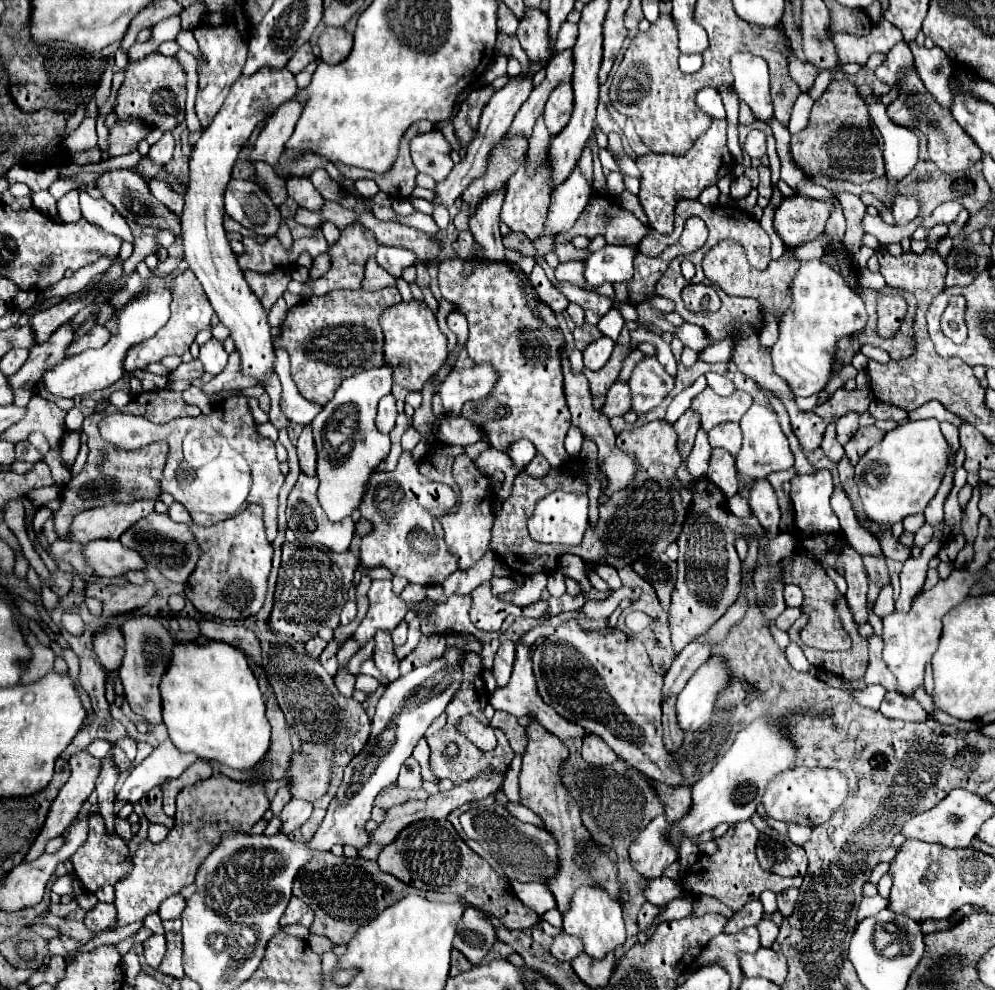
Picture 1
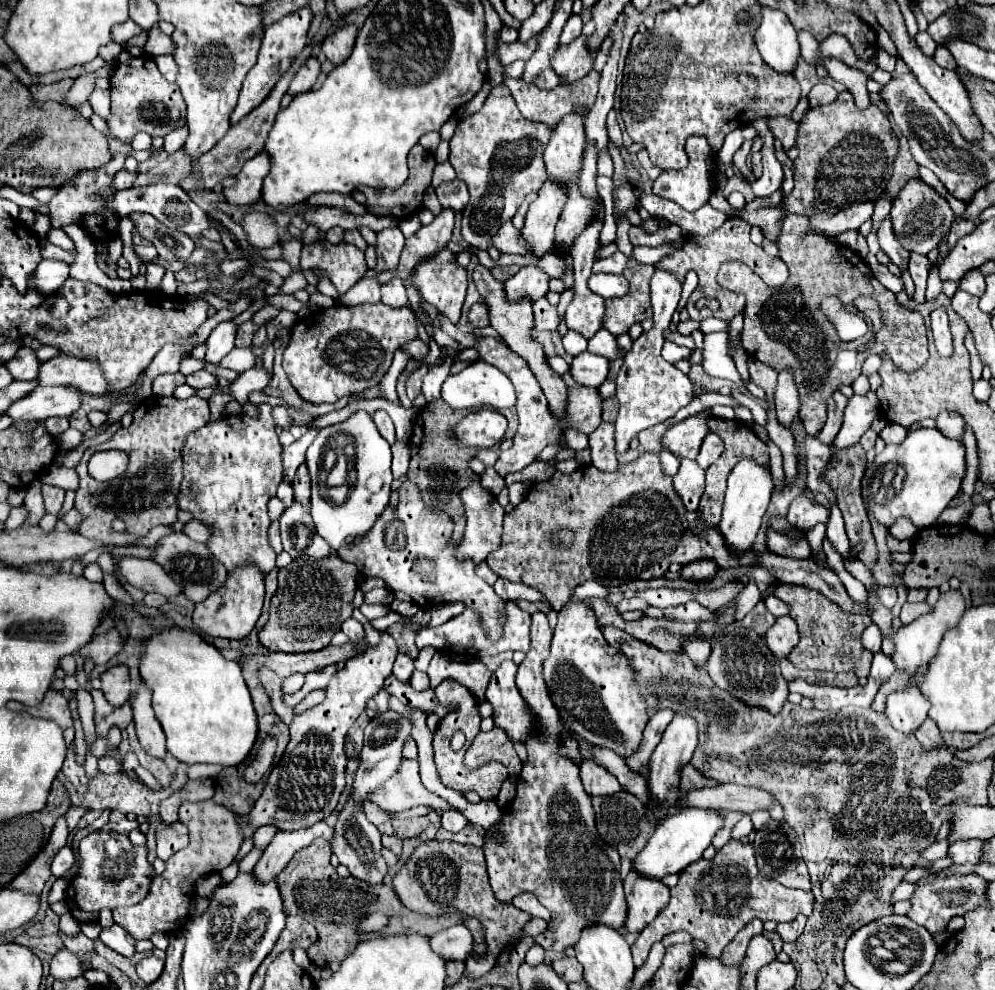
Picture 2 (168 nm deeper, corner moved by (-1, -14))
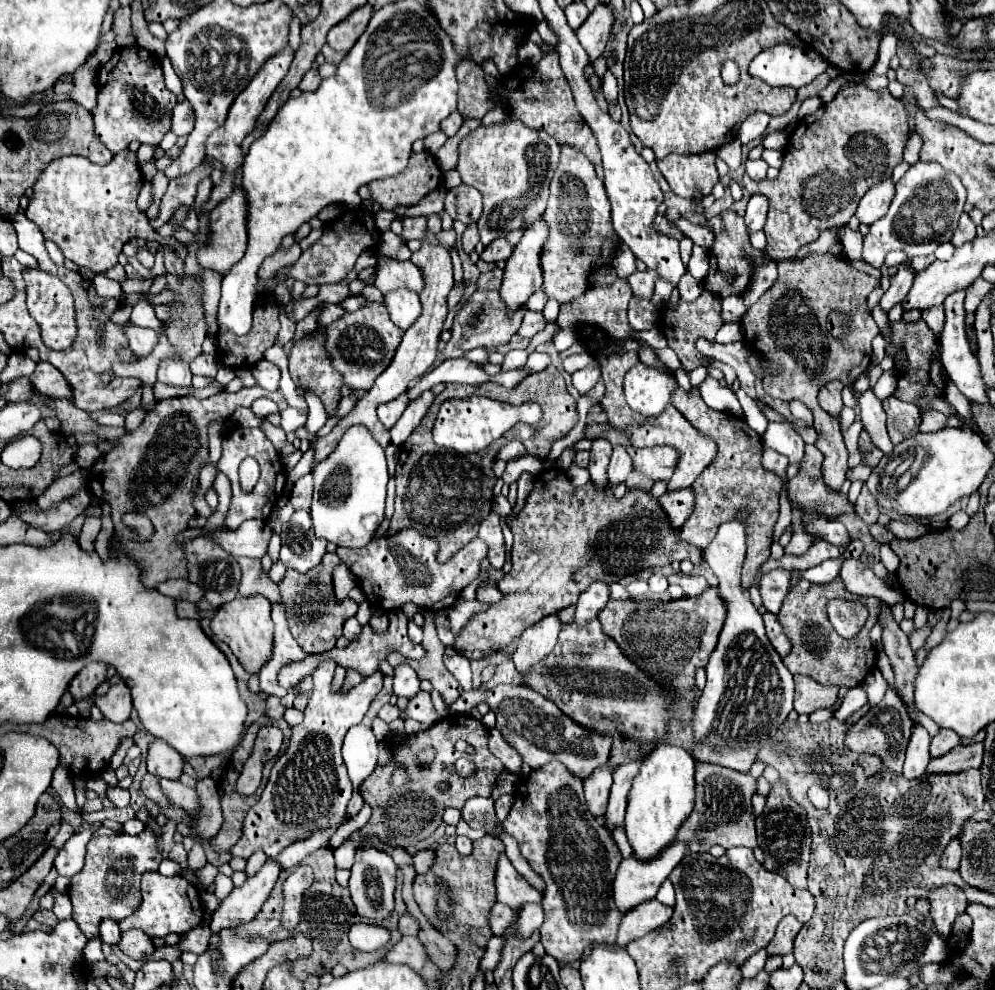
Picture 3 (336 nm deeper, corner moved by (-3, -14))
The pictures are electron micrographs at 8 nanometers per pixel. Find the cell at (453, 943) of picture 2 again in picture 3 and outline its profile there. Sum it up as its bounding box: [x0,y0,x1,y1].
[384,936,432,970]

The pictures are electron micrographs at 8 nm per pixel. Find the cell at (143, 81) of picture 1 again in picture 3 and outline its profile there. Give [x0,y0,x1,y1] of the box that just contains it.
[94,46,176,152]

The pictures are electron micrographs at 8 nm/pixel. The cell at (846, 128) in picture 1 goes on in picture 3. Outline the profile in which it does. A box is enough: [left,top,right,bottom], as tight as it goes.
[744,86,910,260]

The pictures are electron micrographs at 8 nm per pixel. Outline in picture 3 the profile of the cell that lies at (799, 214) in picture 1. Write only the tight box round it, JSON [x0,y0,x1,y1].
[856,180,894,224]

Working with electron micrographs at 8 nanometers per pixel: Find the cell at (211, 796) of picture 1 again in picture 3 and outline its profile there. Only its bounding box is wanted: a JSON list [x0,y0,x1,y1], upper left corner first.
[120,872,204,938]

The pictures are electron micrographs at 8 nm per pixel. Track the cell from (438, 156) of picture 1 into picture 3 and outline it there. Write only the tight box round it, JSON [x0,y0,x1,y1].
[444,184,482,224]

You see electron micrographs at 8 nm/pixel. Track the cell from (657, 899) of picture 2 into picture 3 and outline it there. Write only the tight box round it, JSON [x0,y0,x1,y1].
[616,898,672,946]

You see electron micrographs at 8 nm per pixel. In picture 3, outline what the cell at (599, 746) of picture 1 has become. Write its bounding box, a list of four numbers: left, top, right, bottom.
[584,764,612,816]

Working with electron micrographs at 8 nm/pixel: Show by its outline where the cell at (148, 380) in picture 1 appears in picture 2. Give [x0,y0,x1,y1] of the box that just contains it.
[38,356,108,394]

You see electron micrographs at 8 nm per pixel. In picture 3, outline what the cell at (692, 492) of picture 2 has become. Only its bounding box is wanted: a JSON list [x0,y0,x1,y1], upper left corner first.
[660,488,694,526]

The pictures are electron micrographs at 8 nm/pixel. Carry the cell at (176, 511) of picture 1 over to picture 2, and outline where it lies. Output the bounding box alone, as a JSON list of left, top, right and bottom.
[184,520,212,542]

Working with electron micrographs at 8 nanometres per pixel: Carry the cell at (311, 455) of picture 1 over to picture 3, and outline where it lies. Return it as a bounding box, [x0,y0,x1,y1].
[290,474,312,510]

